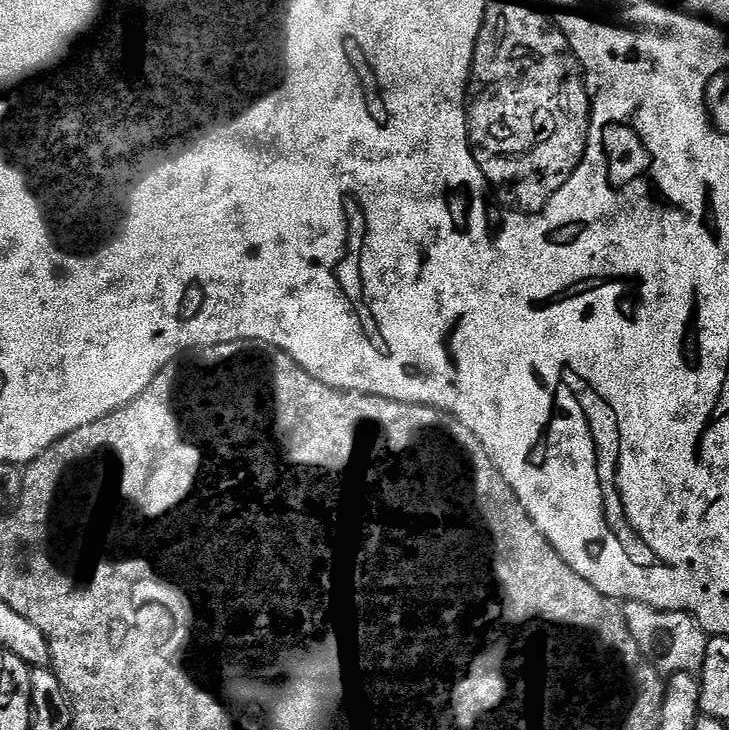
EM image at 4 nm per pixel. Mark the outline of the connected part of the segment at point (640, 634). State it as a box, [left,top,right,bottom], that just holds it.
[623,600,710,673]

